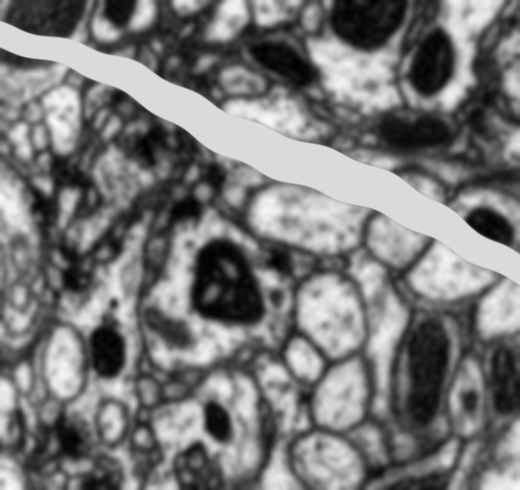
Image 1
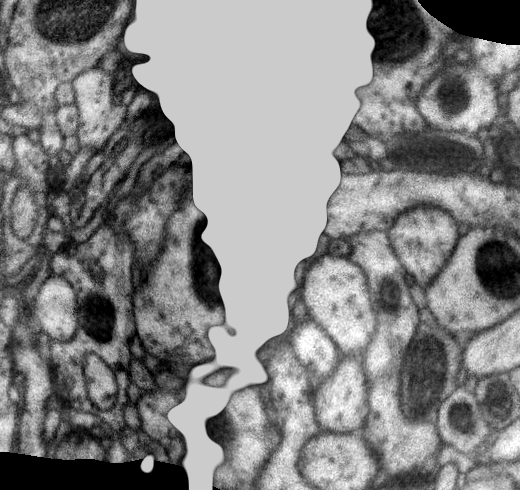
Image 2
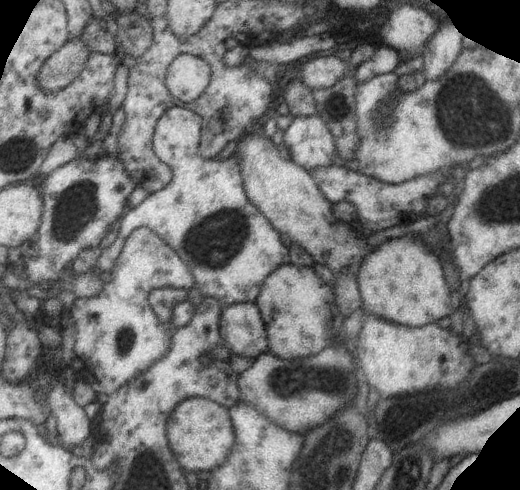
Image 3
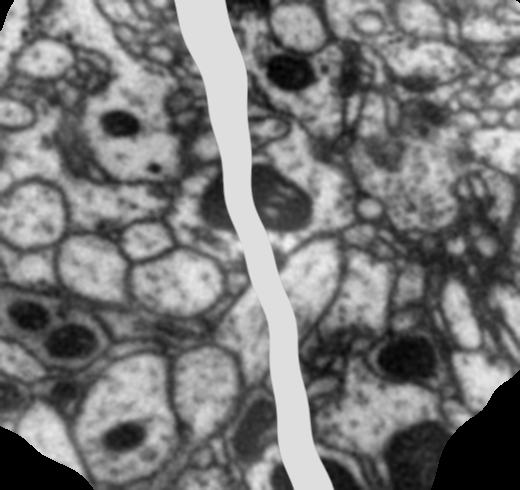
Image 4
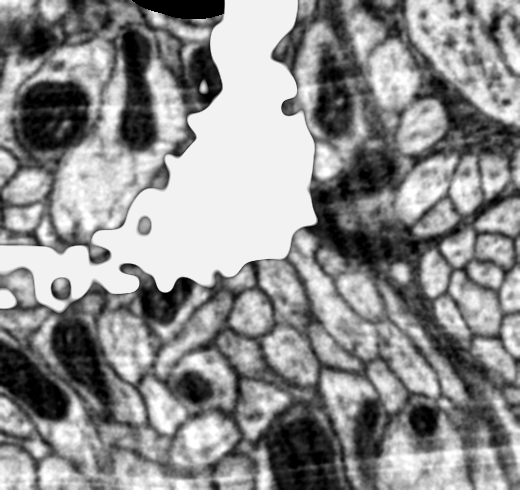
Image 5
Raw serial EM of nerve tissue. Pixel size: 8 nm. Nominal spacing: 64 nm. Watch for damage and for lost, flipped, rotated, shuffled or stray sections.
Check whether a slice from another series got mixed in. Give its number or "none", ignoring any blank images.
5

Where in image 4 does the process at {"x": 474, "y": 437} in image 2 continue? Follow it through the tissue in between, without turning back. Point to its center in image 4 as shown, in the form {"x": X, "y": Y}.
{"x": 12, "y": 360}

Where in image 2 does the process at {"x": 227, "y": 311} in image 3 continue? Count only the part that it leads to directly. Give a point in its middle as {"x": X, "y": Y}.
{"x": 320, "y": 356}

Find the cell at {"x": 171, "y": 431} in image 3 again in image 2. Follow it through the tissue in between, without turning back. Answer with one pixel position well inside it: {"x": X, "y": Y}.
{"x": 345, "y": 468}

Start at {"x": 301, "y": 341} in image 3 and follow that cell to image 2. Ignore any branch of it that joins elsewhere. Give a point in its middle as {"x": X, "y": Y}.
{"x": 338, "y": 296}

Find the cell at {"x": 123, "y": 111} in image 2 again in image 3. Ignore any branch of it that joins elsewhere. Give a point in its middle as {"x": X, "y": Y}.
{"x": 190, "y": 9}

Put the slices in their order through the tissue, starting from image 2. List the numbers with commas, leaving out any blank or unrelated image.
2, 1, 4, 3

